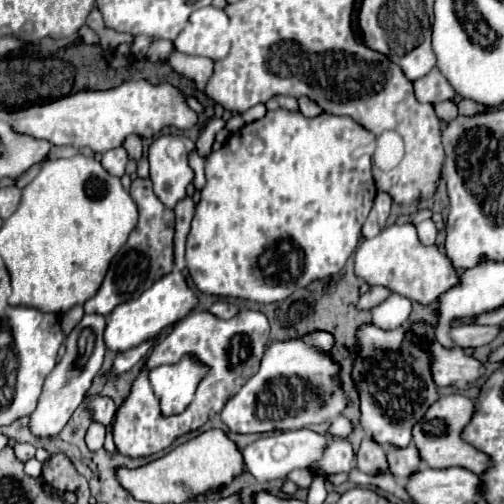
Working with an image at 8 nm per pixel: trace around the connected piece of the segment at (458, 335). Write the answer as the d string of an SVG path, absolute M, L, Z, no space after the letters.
M460 325L450 329L450 339L454 345L466 349L466 347L480 347L490 343L498 335L498 327L480 327L480 325Z

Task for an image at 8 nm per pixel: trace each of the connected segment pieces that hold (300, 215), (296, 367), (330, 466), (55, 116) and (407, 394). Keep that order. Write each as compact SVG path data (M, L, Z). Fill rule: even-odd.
M268 111L264 119L232 133L222 149L206 161L206 185L186 241L188 273L198 291L216 297L278 303L312 281L340 273L360 241L360 229L376 197L370 155L362 151L370 141L374 141L374 135L350 117L322 113L318 119L306 119L302 113L292 111ZM280 241L290 241L296 251L262 265L266 249L278 247Z
M324 331L310 333L304 339L272 343L262 357L260 371L222 409L222 423L232 433L266 433L332 421L346 407L338 389L338 365L330 359L332 345L334 337Z
M332 439L328 441L322 459L314 461L310 465L312 471L322 473L322 475L330 475L330 473L348 473L352 469L352 459L354 459L354 451L352 445L346 439Z
M146 79L126 81L108 91L78 91L58 101L14 111L10 117L16 123L16 131L46 139L52 145L70 145L76 149L90 147L94 153L106 153L108 149L124 145L128 135L154 139L164 127L188 131L198 123L196 111L188 107L186 97L176 87L170 83L152 85Z
M406 321L394 331L384 331L372 323L364 323L356 329L356 345L358 353L354 357L352 365L352 379L360 397L360 425L362 429L378 443L378 445L392 445L392 447L408 447L412 441L412 427L422 419L422 415L428 411L432 403L440 399L438 387L432 377L426 377L426 369L432 367L432 355L424 349L418 341L408 341L406 331L410 331L414 337L422 341L434 341L436 327L424 323L424 321Z

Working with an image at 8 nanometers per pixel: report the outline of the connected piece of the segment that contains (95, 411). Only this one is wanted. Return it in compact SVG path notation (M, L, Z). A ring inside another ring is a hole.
M94 397L86 403L86 409L92 413L94 423L110 425L114 415L114 401L110 397Z

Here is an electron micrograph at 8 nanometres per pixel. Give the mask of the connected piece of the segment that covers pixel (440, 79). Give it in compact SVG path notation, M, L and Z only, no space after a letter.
M434 67L428 75L414 81L414 93L420 103L440 103L452 99L456 93L450 87L448 79Z

